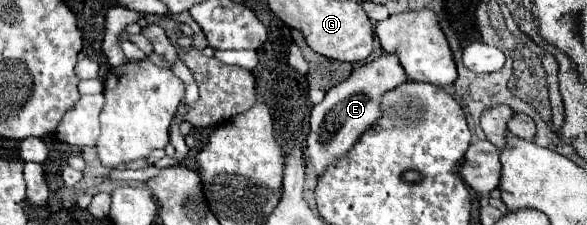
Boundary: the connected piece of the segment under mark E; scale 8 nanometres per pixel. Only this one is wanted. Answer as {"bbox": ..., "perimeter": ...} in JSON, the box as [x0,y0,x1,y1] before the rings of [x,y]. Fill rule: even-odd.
{"bbox":[307,54,407,176],"perimeter":[[[381,54],[371,64],[365,64],[351,72],[347,80],[337,84],[325,94],[325,100],[317,104],[311,112],[311,132],[307,138],[307,158],[315,168],[315,174],[321,176],[323,170],[337,158],[345,156],[353,144],[359,140],[359,136],[377,122],[381,116],[379,100],[383,92],[393,90],[395,86],[403,84],[407,80],[403,66],[399,64],[397,56]]]}

